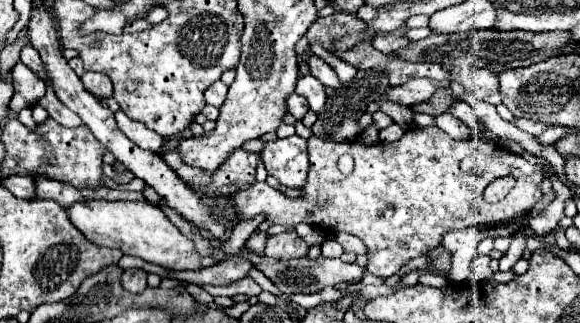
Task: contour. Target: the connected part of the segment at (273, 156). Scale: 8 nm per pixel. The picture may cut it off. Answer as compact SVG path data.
M292 135L288 139L266 143L262 151L262 161L268 175L276 177L284 187L302 189L306 185L308 173L306 139Z

